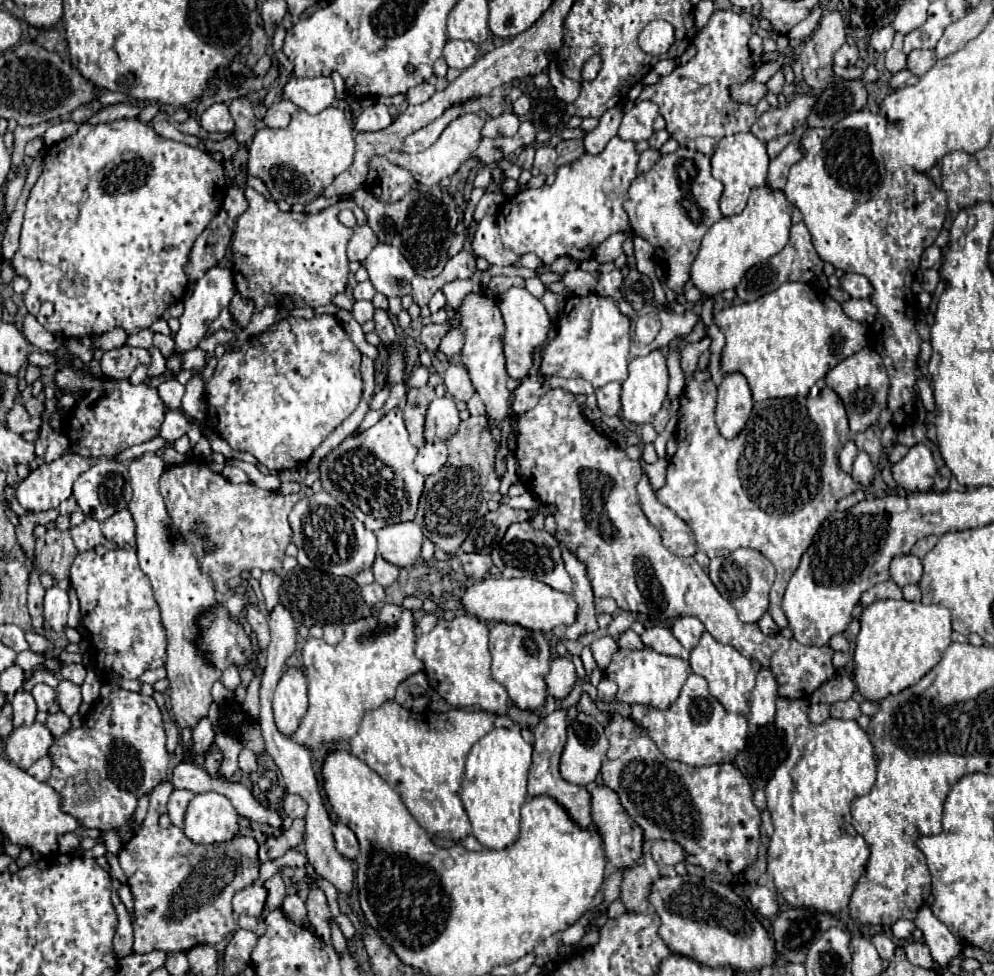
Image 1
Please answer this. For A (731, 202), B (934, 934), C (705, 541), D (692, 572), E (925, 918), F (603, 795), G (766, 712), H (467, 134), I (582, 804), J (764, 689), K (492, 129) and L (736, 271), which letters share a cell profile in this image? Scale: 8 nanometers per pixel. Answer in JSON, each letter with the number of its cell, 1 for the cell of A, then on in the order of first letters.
{"A":1,"B":2,"C":3,"D":4,"E":2,"F":5,"G":6,"H":7,"I":8,"J":6,"K":9,"L":10}

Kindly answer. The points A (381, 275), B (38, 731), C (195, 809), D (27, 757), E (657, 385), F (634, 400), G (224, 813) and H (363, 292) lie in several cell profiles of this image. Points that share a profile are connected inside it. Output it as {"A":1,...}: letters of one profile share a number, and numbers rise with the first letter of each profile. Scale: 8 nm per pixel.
{"A":1,"B":2,"C":3,"D":2,"E":4,"F":4,"G":3,"H":5}

